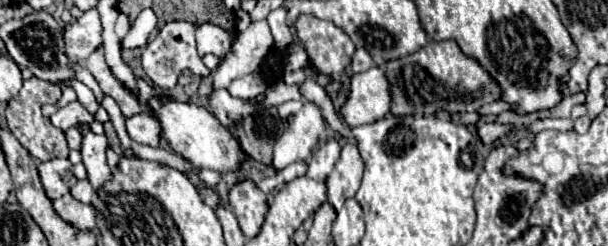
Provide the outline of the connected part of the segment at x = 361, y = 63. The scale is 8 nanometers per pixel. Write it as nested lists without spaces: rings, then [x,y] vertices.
[[[357,49],[357,51],[355,51],[355,55],[353,55],[353,63],[351,63],[353,73],[367,71],[367,69],[373,67],[373,65],[375,65],[375,61],[373,61],[373,57],[371,57],[365,49]]]

